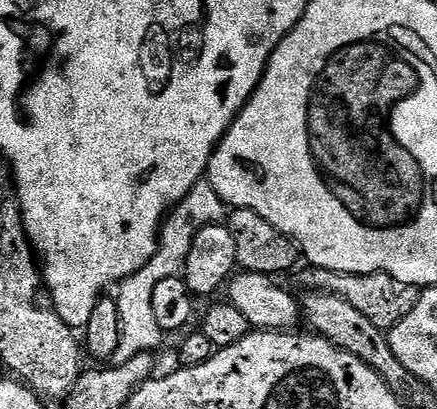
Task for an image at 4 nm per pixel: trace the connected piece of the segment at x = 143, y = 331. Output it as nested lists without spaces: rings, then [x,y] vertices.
[[[208,181],[196,183],[191,193],[187,193],[187,197],[183,197],[183,201],[175,204],[173,210],[166,214],[157,240],[157,252],[151,257],[151,261],[147,261],[147,265],[143,265],[139,273],[122,279],[116,288],[118,291],[115,291],[115,298],[119,309],[119,349],[113,355],[114,364],[131,361],[144,351],[156,352],[156,347],[163,339],[163,333],[151,309],[151,293],[155,293],[155,285],[159,285],[159,281],[164,281],[167,277],[182,274],[187,253],[191,253],[191,241],[195,241],[195,233],[199,233],[199,229],[207,229],[207,225],[225,223],[226,219],[225,202],[221,200],[219,193],[215,193],[215,189]]]

